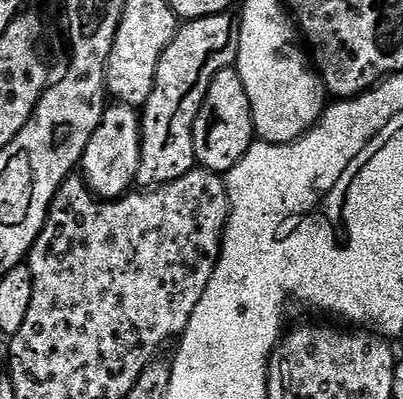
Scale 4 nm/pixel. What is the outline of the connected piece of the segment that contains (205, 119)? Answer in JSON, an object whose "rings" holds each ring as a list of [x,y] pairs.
{"rings":[[[235,68],[218,72],[214,80],[210,80],[210,88],[206,92],[206,100],[198,112],[198,120],[192,125],[194,132],[194,152],[196,161],[205,170],[224,176],[229,170],[248,154],[254,145],[256,129],[250,108],[250,96],[246,96],[246,88],[242,85],[242,76]]]}

